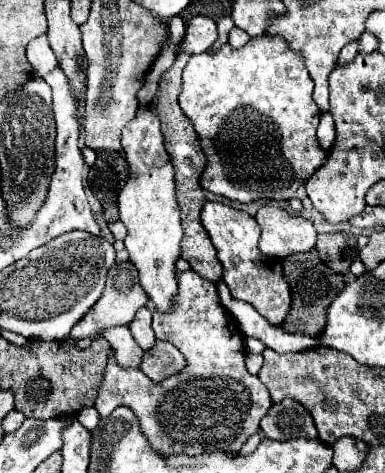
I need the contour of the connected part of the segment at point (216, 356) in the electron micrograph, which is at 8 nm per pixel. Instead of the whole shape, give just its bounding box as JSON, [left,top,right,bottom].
[95,270,273,456]

